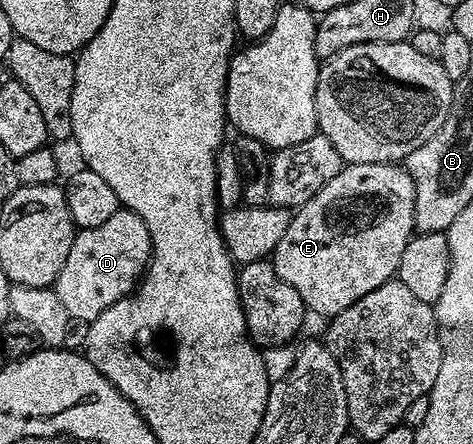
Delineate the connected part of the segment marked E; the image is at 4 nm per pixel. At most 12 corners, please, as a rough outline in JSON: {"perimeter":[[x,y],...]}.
{"perimeter":[[397,163],[346,164],[271,260],[332,319],[415,236]]}

